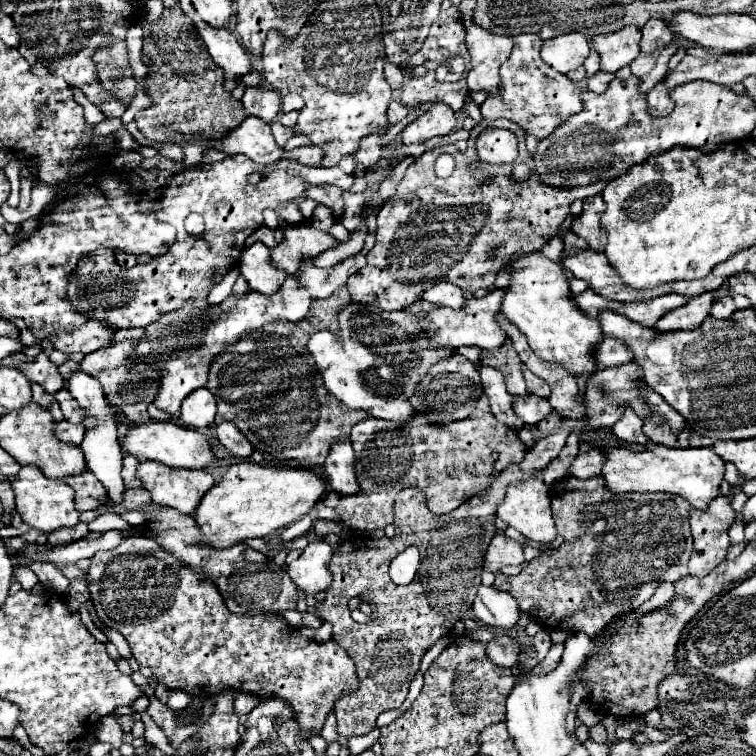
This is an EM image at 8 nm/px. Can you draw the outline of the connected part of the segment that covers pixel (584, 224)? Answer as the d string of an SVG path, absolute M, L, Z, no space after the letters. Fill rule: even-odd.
M593 195L583 199L583 211L575 217L571 231L583 237L593 251L603 251L607 243L607 233L601 229L601 213L605 211L605 203L601 195Z

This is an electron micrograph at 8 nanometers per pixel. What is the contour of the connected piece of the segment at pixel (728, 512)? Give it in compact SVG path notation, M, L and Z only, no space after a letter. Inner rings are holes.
M715 497L707 509L689 509L689 523L691 523L691 533L693 533L693 553L689 559L689 575L695 577L705 577L709 575L727 555L729 549L729 535L727 531L735 523L735 511L731 507L731 497Z

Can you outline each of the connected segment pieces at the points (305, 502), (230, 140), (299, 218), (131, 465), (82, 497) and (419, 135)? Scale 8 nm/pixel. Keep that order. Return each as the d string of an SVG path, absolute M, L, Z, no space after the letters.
M235 463L201 499L195 513L195 523L205 533L207 545L225 549L245 539L267 537L269 533L299 521L315 507L317 501L323 499L325 493L327 483L319 473L289 465Z
M247 117L227 137L215 141L215 147L225 153L243 153L255 163L277 163L285 159L285 151L275 143L271 127L257 117Z
M289 201L289 203L285 203L285 205L279 209L279 215L281 215L281 219L283 219L285 223L289 223L289 225L299 225L299 223L305 221L305 217L303 217L303 213L301 213L301 209L299 209L299 201Z
M129 454L124 455L121 475L126 489L142 487L141 481L135 477L138 464L139 461L135 456Z
M85 471L77 477L67 477L67 483L75 491L75 507L79 511L91 511L101 507L107 501L105 487L97 481L97 477L91 471Z
M435 103L429 107L427 113L423 113L417 121L409 123L403 133L401 133L401 141L405 145L413 145L413 143L423 143L431 137L437 135L447 135L457 127L457 119L455 113L451 111L449 105L445 103Z

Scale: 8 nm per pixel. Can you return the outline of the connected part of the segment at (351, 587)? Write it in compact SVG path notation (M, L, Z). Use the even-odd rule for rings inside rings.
M555 435L537 441L535 447L527 451L525 459L517 465L509 465L481 499L475 495L445 515L433 515L427 509L423 491L417 491L415 487L403 489L393 501L395 535L391 539L359 535L345 539L335 549L329 563L333 585L327 589L327 599L317 605L317 611L323 621L333 625L333 641L337 641L357 665L359 689L341 697L333 709L341 737L349 739L353 735L367 735L375 727L377 715L403 705L409 683L413 681L425 651L445 637L473 605L475 593L481 585L485 551L497 533L497 505L505 499L505 489L511 483L535 477L537 471L545 469L549 461L559 455L563 445L565 439L555 439ZM409 545L419 549L421 567L409 585L399 587L389 577L389 563ZM351 597L361 597L371 603L377 611L377 619L367 623L353 621L347 607Z

